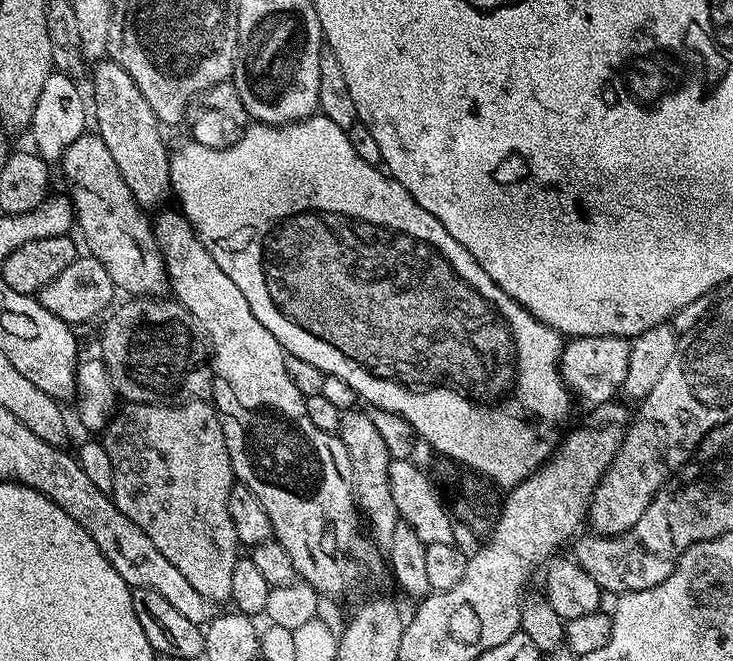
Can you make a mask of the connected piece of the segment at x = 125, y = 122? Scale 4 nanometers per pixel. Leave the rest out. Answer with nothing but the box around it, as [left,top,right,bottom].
[90,58,173,210]

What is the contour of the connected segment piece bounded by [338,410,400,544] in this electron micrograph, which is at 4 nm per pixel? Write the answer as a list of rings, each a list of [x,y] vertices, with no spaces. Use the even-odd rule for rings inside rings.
[[[349,410],[343,413],[338,435],[342,444],[347,446],[348,456],[351,458],[350,476],[357,507],[363,512],[367,523],[369,520],[375,541],[386,544],[394,532],[394,526],[400,522],[393,495],[390,493],[389,466],[392,454],[388,448],[389,441],[381,434],[379,425],[360,411]]]

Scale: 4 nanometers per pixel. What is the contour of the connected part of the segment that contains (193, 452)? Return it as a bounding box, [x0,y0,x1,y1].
[102,400,238,606]

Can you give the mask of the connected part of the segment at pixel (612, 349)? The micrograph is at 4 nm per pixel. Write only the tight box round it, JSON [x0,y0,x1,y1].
[560,336,631,410]

